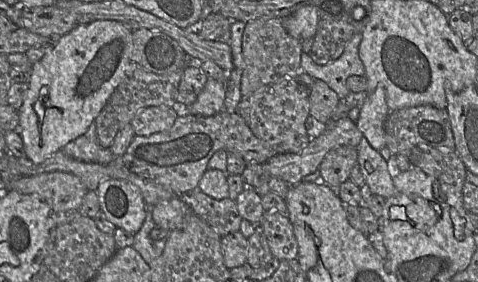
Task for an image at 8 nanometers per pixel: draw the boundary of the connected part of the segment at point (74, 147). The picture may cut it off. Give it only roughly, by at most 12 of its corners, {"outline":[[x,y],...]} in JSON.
{"outline":[[95,120],[63,152],[81,161],[109,164],[111,147],[99,145]]}

